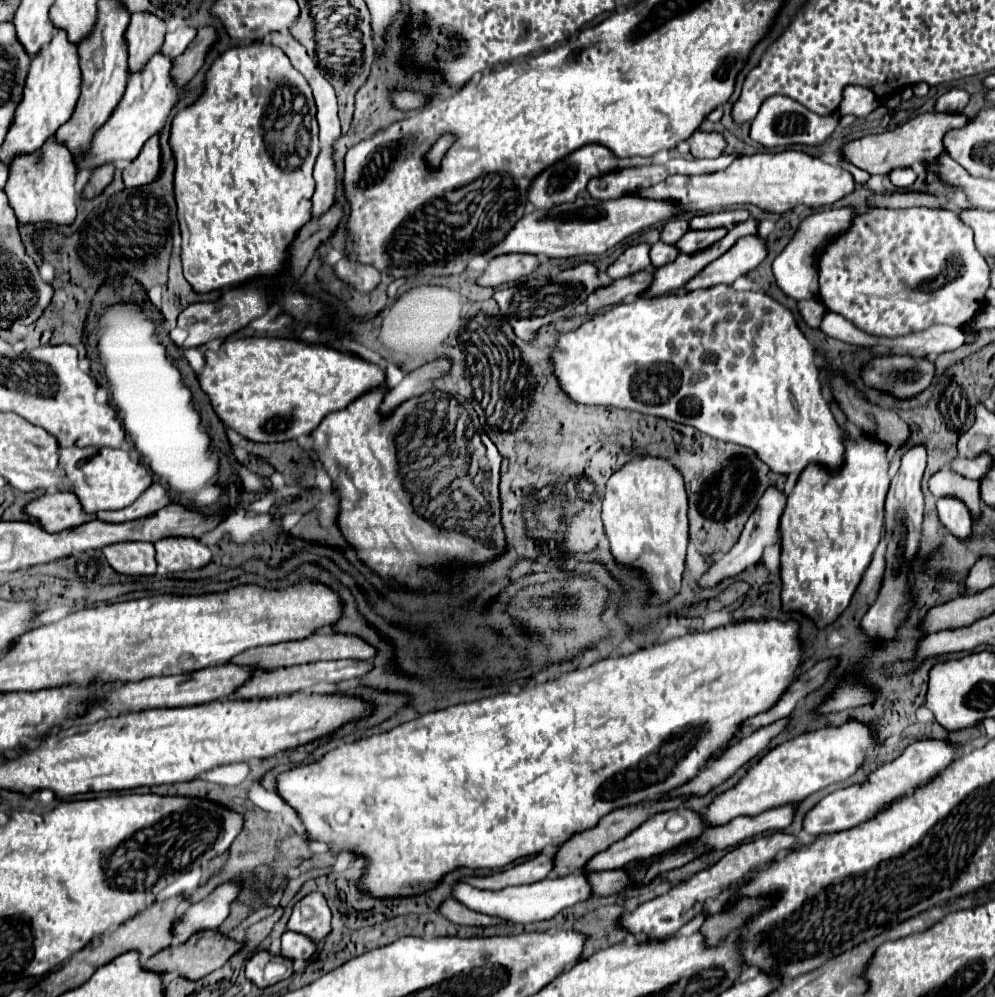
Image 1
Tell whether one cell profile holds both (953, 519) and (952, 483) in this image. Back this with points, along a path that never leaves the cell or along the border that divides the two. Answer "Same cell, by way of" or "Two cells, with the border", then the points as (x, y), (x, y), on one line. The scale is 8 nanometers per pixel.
Two cells, with the border (935, 500), (947, 496), (959, 497), (969, 506), (974, 519)

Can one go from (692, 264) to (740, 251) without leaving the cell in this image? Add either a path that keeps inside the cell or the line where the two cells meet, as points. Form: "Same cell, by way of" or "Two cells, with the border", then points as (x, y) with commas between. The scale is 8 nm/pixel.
Two cells, with the border (682, 291), (704, 267), (711, 265), (712, 261), (724, 255), (736, 241), (739, 241), (746, 235), (753, 235), (758, 232)

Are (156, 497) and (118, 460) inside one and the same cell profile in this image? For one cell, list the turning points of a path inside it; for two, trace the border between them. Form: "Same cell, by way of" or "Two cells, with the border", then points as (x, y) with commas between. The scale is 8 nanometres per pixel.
Two cells, with the border (95, 514), (105, 510), (123, 509), (131, 505), (138, 497), (141, 497), (151, 488), (156, 481)

